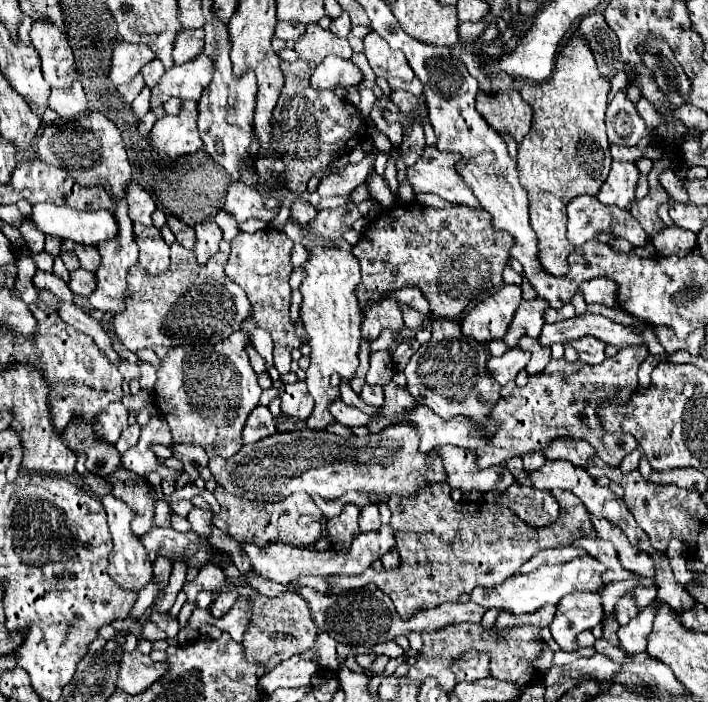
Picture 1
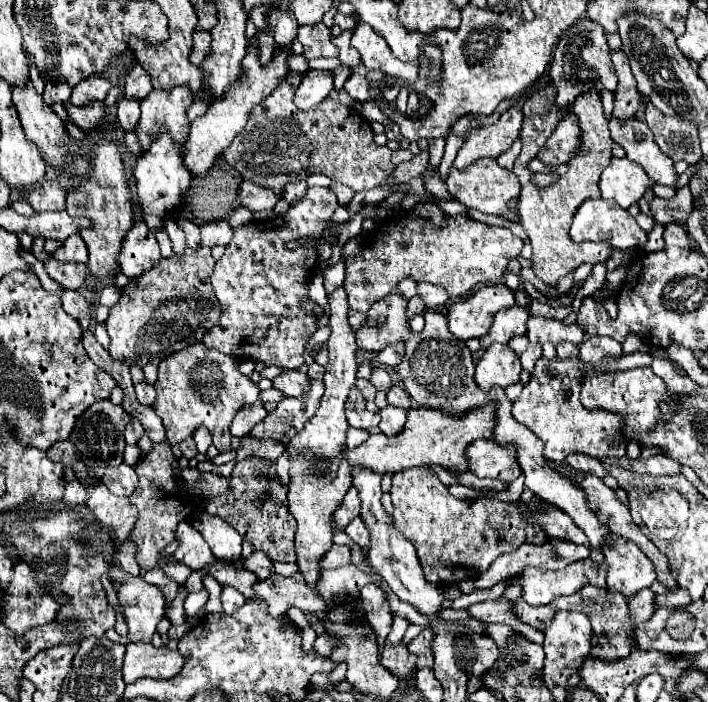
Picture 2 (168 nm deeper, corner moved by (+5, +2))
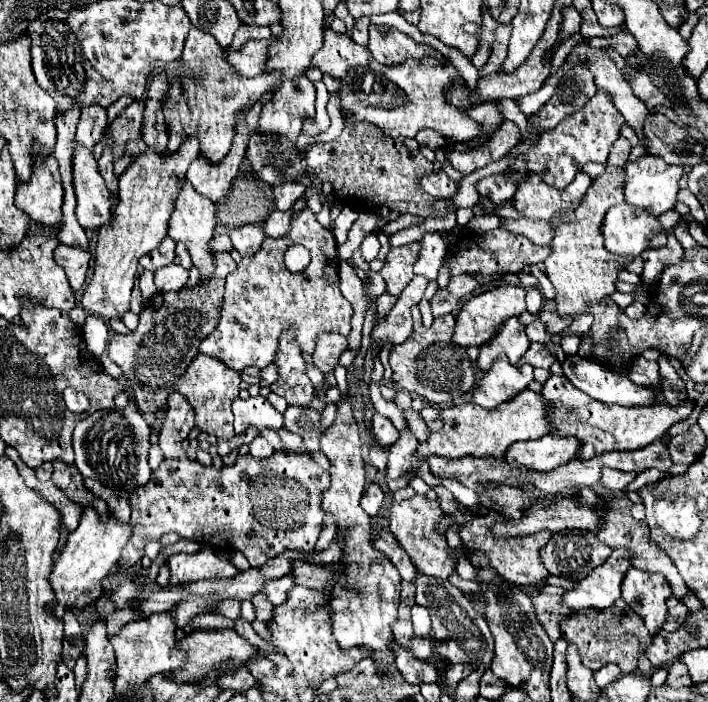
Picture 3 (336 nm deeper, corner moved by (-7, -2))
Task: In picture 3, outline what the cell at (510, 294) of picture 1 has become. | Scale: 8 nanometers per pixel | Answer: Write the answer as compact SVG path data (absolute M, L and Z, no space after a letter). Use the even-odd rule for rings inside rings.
M498 285L492 287L488 291L484 291L482 295L472 297L468 303L464 303L462 311L456 317L456 329L454 329L454 343L462 345L462 347L482 347L484 343L488 343L496 331L500 331L500 327L510 319L510 317L518 317L522 311L526 311L526 289L520 285Z

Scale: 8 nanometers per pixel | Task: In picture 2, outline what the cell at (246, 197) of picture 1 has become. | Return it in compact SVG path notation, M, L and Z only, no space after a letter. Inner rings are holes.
M244 181L238 189L238 199L242 203L242 207L248 207L254 215L260 215L260 213L270 213L274 209L274 205L278 203L280 195L276 195L272 189L264 189L256 183L250 183L250 181Z

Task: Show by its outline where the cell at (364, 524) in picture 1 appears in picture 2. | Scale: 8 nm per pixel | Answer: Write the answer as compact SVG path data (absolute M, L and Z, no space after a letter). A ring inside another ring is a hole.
M360 515L352 519L352 523L346 527L346 533L360 547L366 547L370 543L370 531L368 531L368 527L366 527L366 523L364 523L364 519Z

